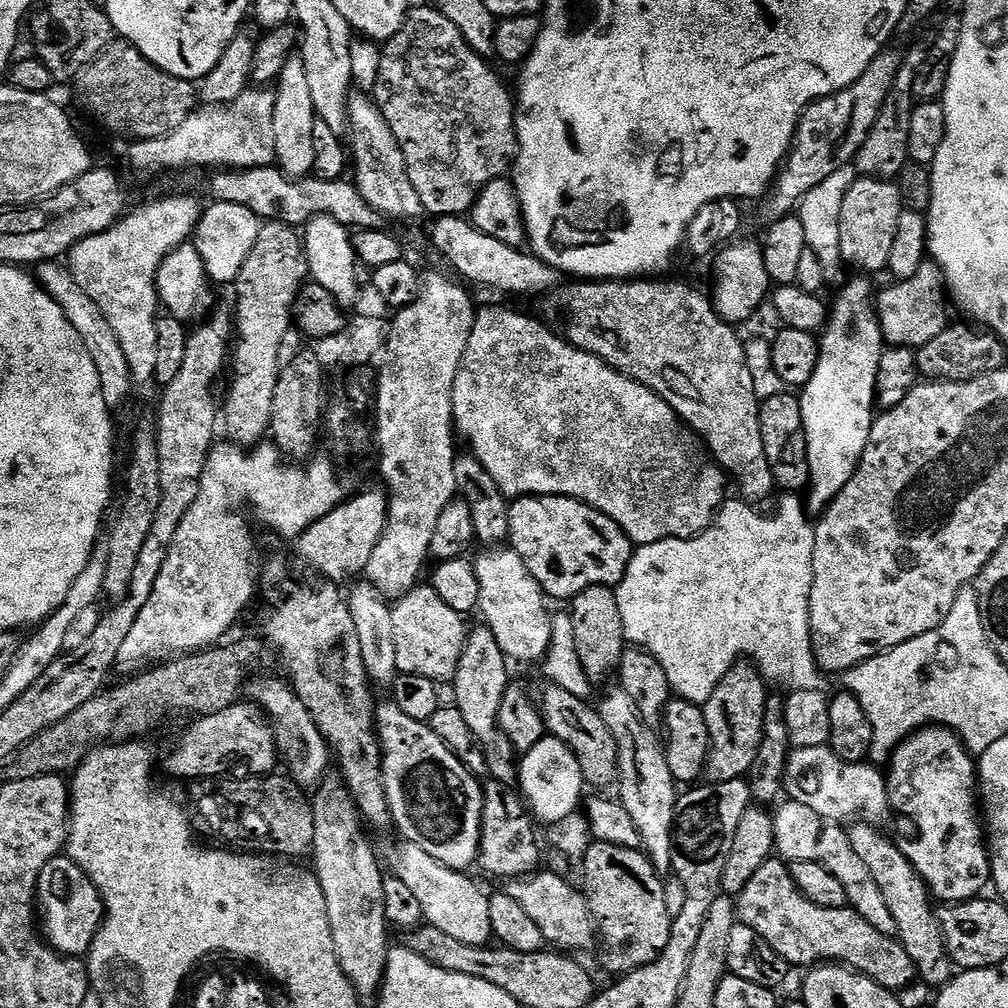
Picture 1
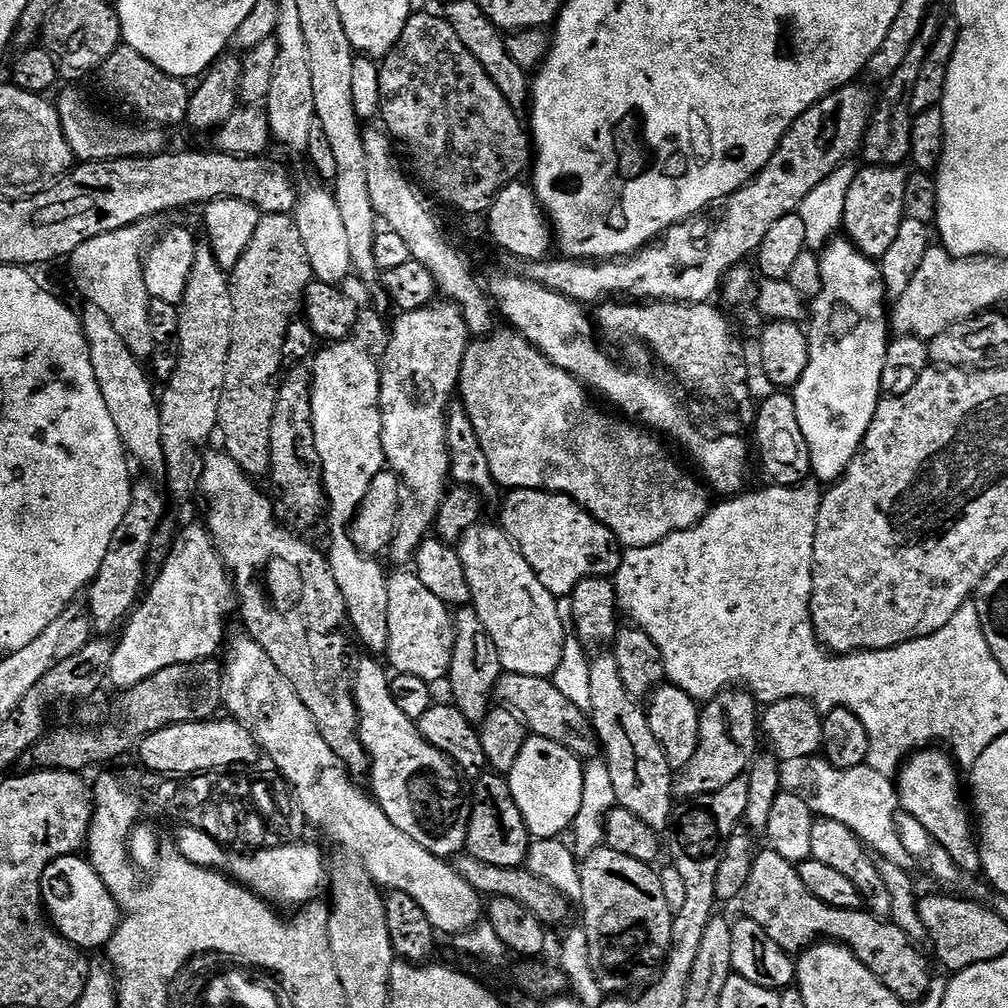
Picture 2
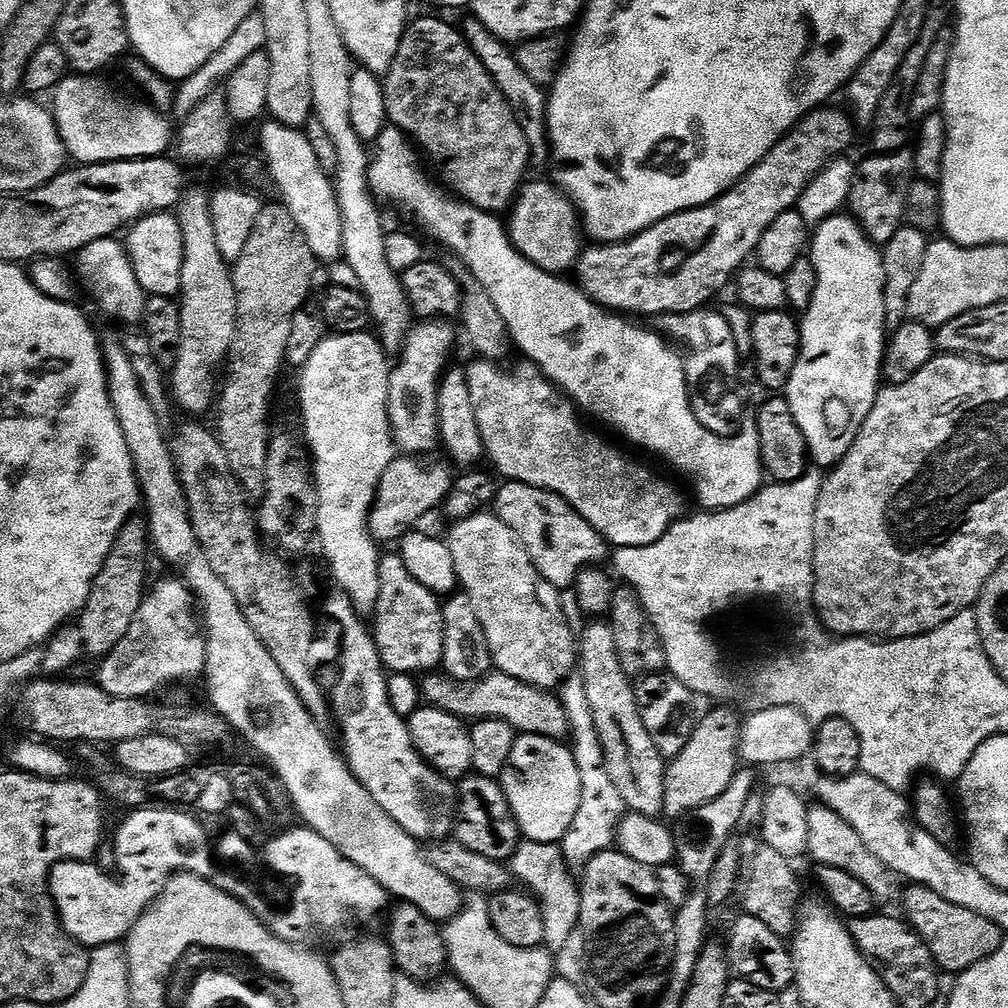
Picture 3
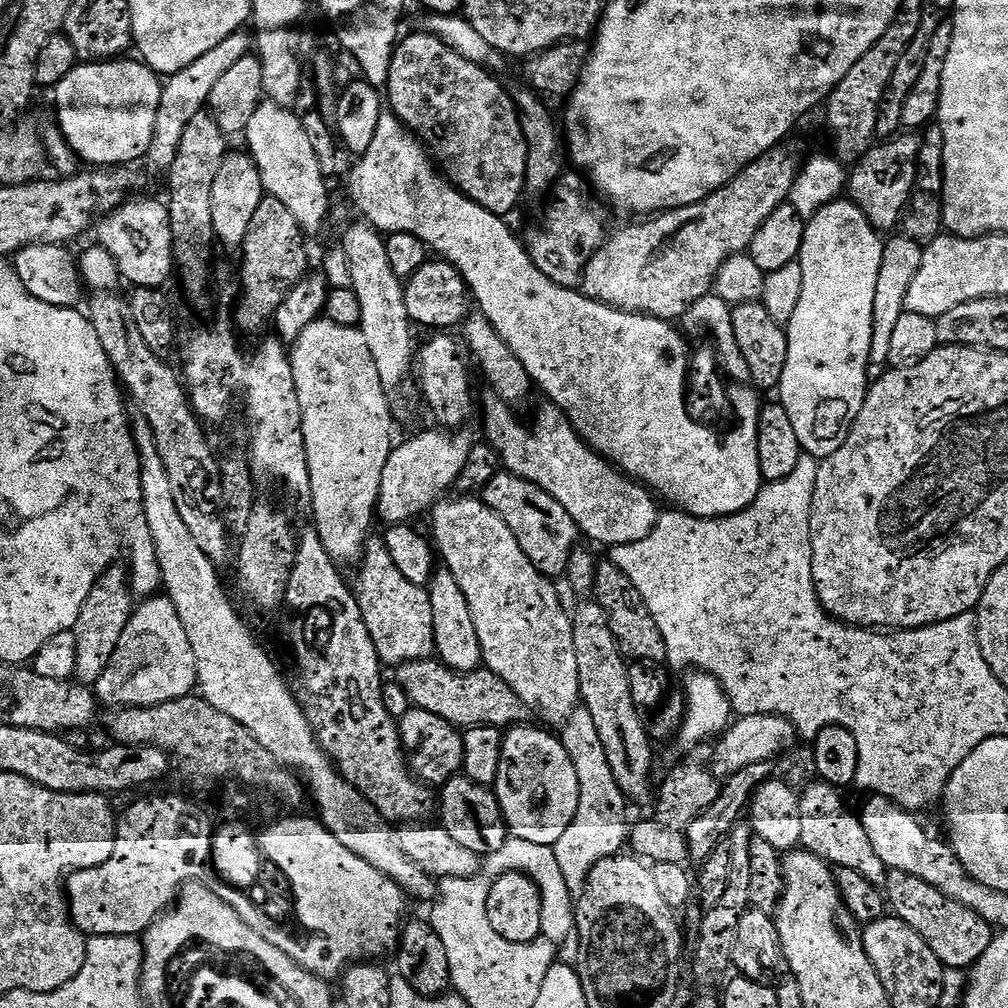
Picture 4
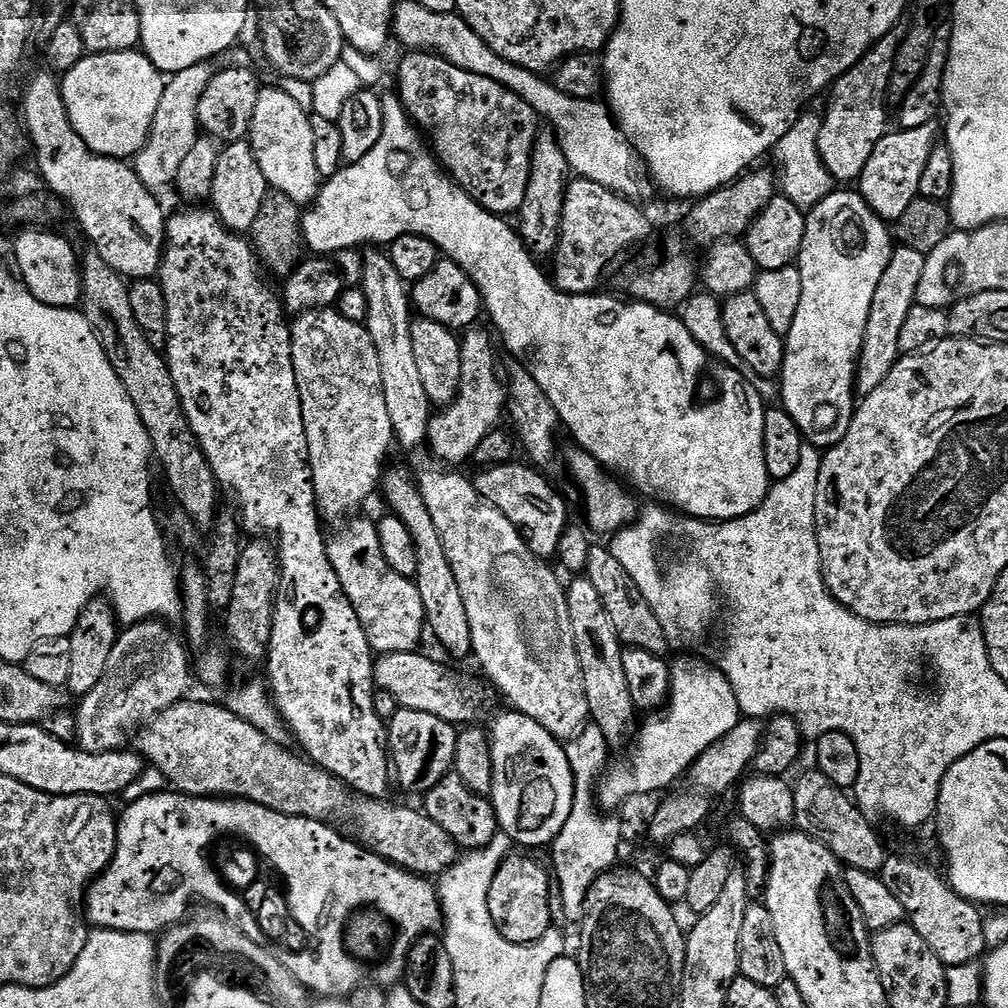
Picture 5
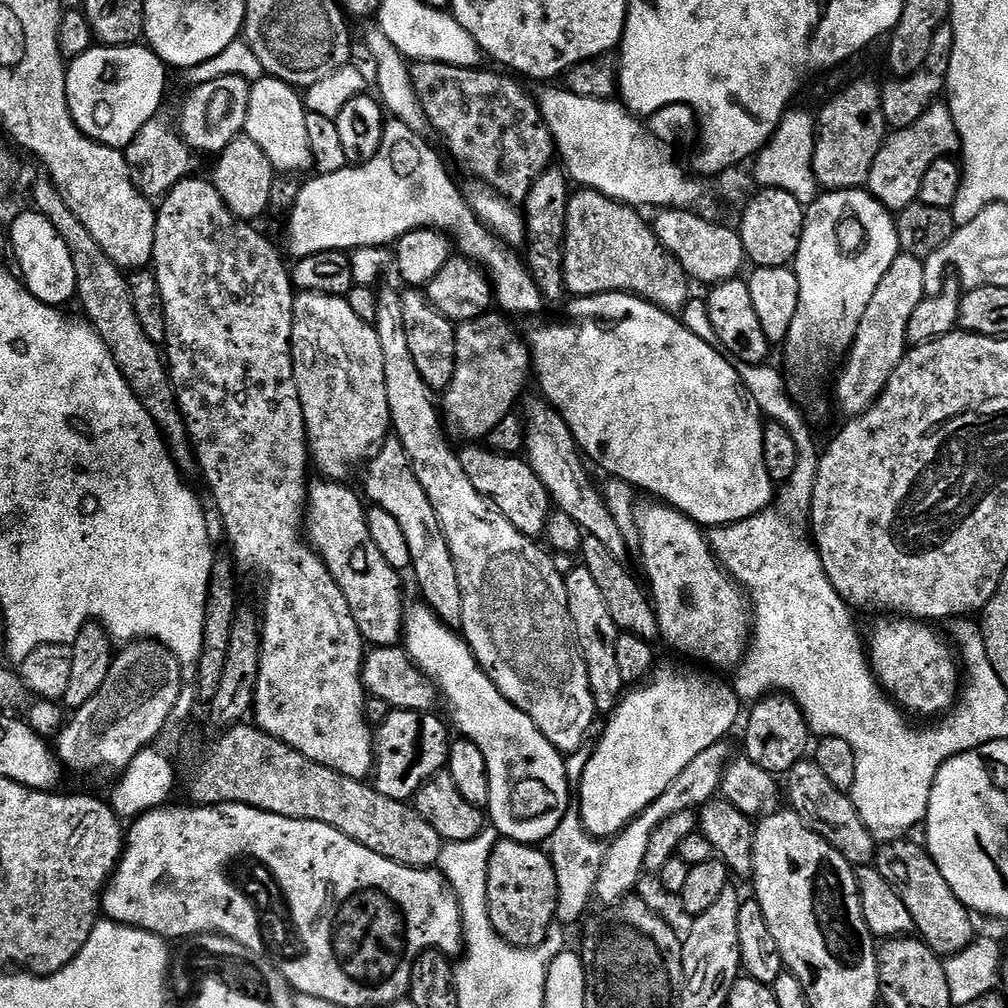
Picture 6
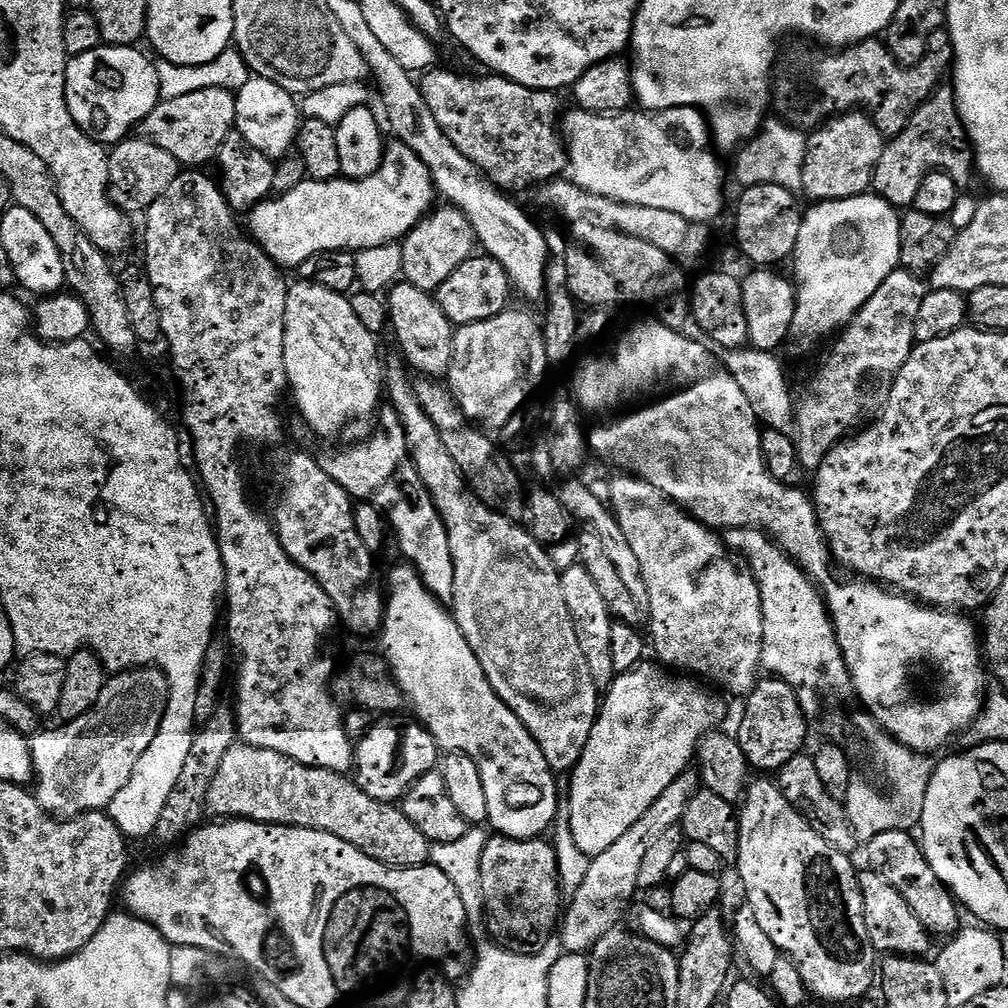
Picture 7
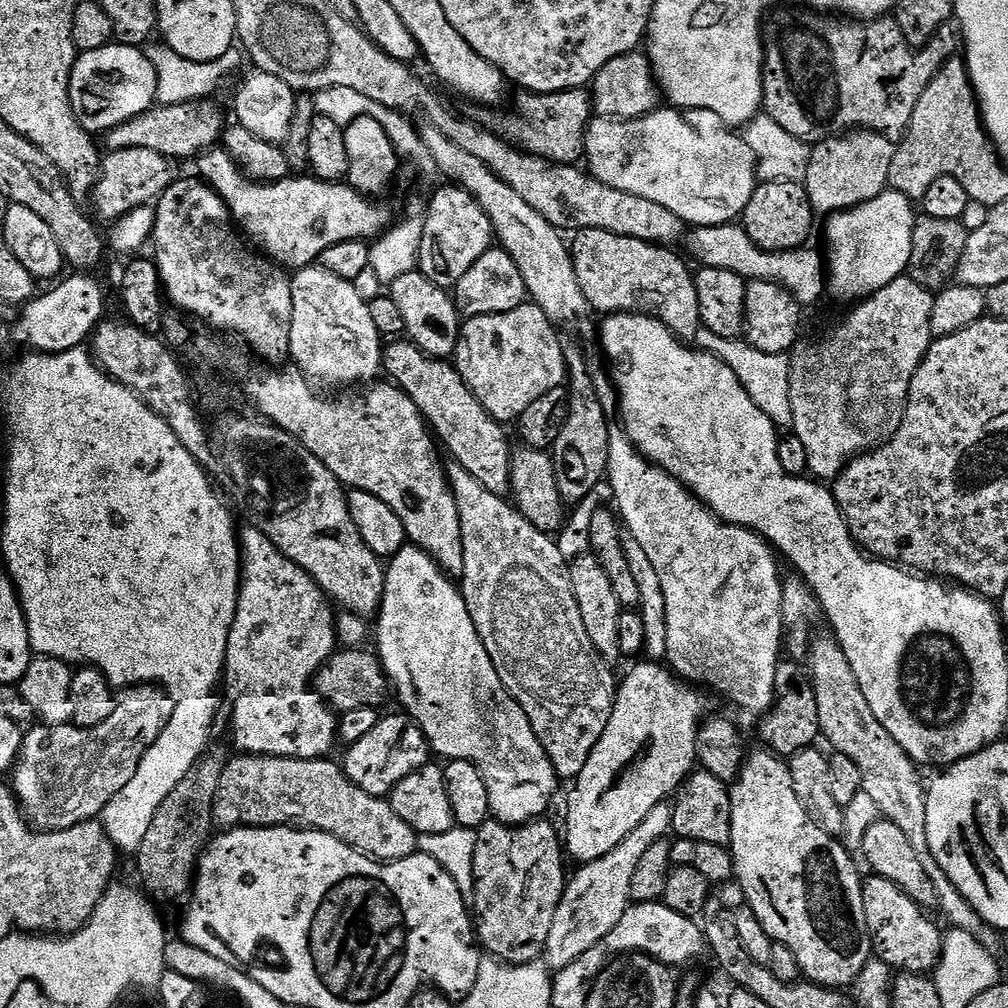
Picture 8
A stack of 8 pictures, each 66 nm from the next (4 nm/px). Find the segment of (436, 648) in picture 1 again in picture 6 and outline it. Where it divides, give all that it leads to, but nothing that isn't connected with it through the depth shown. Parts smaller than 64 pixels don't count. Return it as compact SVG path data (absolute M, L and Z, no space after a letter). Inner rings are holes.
M316 478L308 484L308 503L306 505L306 540L313 552L323 560L326 570L338 582L350 610L354 614L354 622L358 622L358 630L364 635L369 645L387 648L401 643L404 630L404 592L400 589L401 573L382 558L378 546L374 546L374 538L370 538L366 504L359 495L355 496L345 483L327 478Z

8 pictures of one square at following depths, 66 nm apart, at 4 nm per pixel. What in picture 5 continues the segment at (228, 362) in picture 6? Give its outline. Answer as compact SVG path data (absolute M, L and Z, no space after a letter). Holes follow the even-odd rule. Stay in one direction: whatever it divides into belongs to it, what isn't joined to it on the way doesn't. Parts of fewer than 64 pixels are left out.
M192 206L189 212L176 212L167 217L164 230L164 257L160 263L158 283L166 294L166 334L168 346L166 359L170 378L174 378L174 386L178 390L178 398L182 402L182 410L190 422L190 430L194 430L194 438L198 438L198 446L202 454L206 454L206 462L210 462L210 470L214 474L219 491L229 496L235 507L243 531L253 532L253 537L260 538L265 532L274 541L274 547L280 561L280 590L276 594L276 609L274 610L274 630L270 634L268 647L268 680L266 687L272 693L272 702L280 717L287 724L289 733L304 749L303 755L313 764L319 764L330 774L334 774L353 792L361 796L384 798L390 788L390 757L388 755L388 729L386 721L378 716L375 710L375 694L377 692L374 680L376 660L370 642L366 638L366 630L362 630L362 622L358 622L358 614L354 606L350 606L350 598L344 592L342 582L338 582L338 574L334 574L334 566L330 566L326 535L320 529L322 517L316 507L316 491L312 485L312 467L310 466L310 450L306 442L306 422L302 418L302 398L298 390L298 382L294 374L294 358L292 357L292 324L286 315L284 302L279 291L276 292L268 285L269 277L260 263L256 249L243 235L232 232L220 223L215 212L208 206Z

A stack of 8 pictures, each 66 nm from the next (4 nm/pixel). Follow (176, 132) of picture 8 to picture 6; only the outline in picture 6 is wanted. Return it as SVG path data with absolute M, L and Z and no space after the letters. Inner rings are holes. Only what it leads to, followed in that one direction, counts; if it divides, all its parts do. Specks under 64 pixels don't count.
M241 76L214 78L214 82L195 85L180 108L178 135L193 153L219 154L246 126L246 110L250 104L252 84Z

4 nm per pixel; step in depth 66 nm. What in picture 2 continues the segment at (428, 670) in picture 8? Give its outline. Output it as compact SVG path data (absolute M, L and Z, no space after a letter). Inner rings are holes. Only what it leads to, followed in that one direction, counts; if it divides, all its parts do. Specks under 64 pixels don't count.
M534 735L525 739L506 779L514 802L518 802L518 810L522 810L529 837L554 840L563 837L563 832L567 833L573 827L582 806L584 767L581 757L558 742Z

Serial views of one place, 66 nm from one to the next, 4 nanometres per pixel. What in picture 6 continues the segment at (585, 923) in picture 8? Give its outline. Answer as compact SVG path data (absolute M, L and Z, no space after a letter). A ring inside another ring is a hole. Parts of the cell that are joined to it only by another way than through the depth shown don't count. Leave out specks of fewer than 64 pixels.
M721 742L710 746L710 750L702 750L702 754L698 754L698 758L694 758L694 762L690 762L690 766L686 766L686 770L682 770L682 774L678 774L678 778L674 778L674 782L670 782L670 786L666 786L666 790L662 790L662 794L658 794L654 802L650 802L650 806L646 806L646 810L642 810L639 816L631 820L619 836L607 845L604 865L598 874L594 895L597 901L601 900L601 905L618 904L635 893L632 891L635 890L636 883L639 882L640 876L645 875L646 842L650 842L650 834L654 834L654 830L658 830L658 826L666 822L666 818L673 814L699 810L709 800L717 799L720 783L724 781L724 769L730 763L726 745L727 743Z

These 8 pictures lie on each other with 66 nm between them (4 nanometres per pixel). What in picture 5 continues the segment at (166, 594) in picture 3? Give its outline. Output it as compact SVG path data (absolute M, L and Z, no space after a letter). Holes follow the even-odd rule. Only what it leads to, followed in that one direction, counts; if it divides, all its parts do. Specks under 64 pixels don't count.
M155 619L142 620L139 624L125 627L116 637L114 650L110 650L110 666L106 666L106 674L102 674L102 682L90 690L79 701L80 712L75 713L77 720L76 744L85 752L102 754L103 752L119 752L124 744L133 739L141 728L145 727L158 714L162 714L179 700L185 699L188 692L188 652L184 649L185 641L175 636L164 622Z

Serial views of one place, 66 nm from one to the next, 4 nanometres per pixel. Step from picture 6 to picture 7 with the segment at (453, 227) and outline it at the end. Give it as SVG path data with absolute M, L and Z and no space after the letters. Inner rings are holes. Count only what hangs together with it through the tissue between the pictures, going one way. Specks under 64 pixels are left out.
M392 142L385 147L382 166L373 176L361 180L303 180L301 184L294 186L294 190L273 195L251 209L247 227L252 239L264 247L275 264L279 264L284 270L296 270L301 264L324 253L357 253L365 248L403 241L408 231L433 211L437 203L435 200L438 200L436 183L432 181L426 162L410 146Z

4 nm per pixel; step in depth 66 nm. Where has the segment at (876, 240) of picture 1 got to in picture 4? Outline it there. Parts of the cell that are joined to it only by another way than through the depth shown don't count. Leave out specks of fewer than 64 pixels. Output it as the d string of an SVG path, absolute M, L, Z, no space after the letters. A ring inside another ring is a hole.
M897 134L885 139L883 142L877 143L872 147L851 169L850 175L847 177L847 199L856 204L858 210L862 210L862 214L866 214L870 226L874 226L877 232L881 234L891 233L899 225L902 210L906 206L908 199L914 194L914 189L916 188L916 163L918 162L918 154L920 153L920 141L921 137L916 134Z

